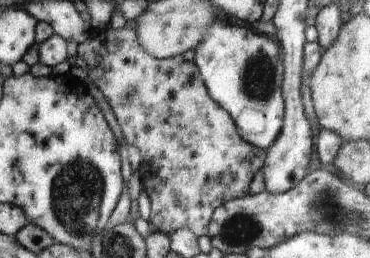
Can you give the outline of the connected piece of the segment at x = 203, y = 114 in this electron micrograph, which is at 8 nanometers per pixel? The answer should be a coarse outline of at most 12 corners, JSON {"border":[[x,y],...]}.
{"border":[[137,20],[77,54],[137,146],[146,218],[206,235],[267,152]]}

